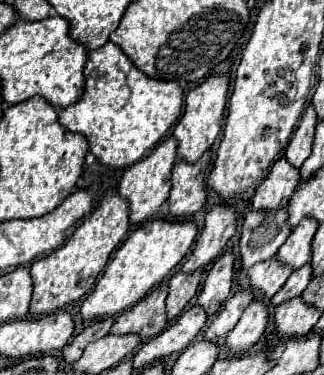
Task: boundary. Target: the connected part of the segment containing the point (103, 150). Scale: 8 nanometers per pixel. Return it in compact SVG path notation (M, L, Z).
M107 41L103 47L95 51L89 51L83 75L85 75L83 95L71 107L59 111L59 123L65 125L65 129L69 131L81 133L89 143L89 151L103 165L129 167L137 163L147 151L151 151L167 135L169 127L181 117L183 89L175 81L149 79L145 73L137 71L135 65L131 65L131 61L125 57L125 53L111 41Z

